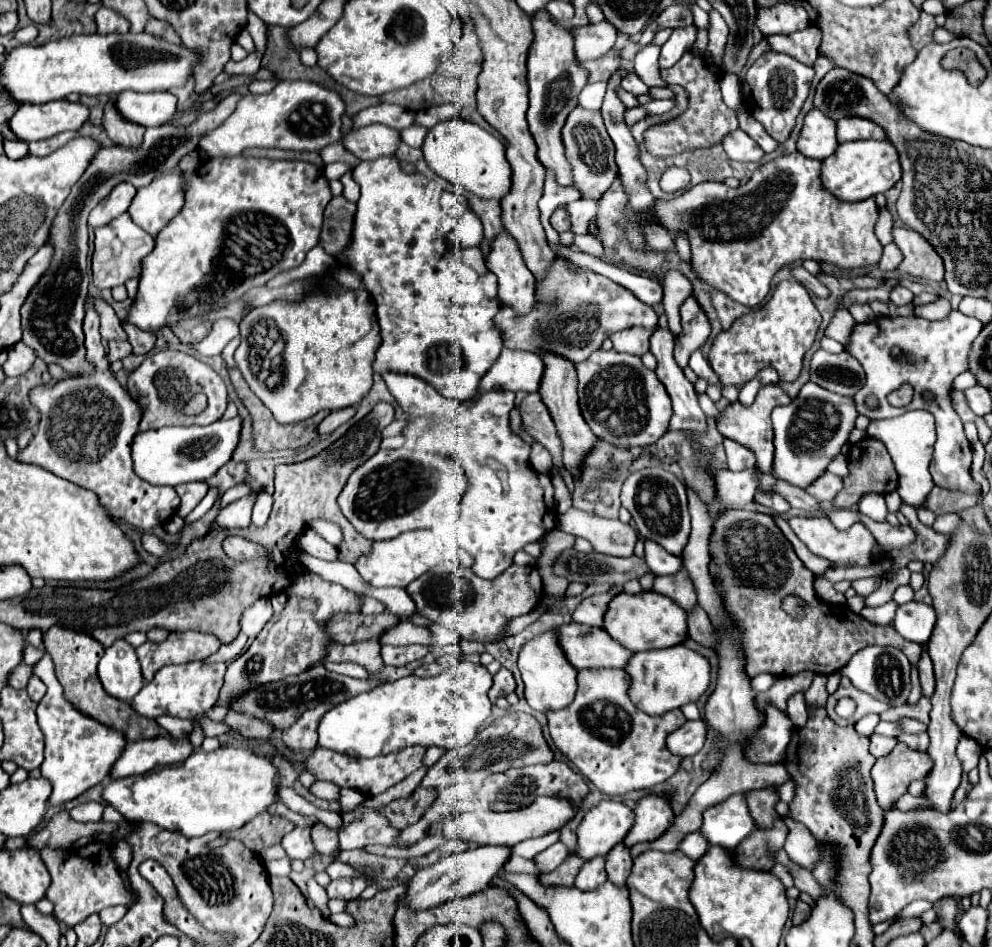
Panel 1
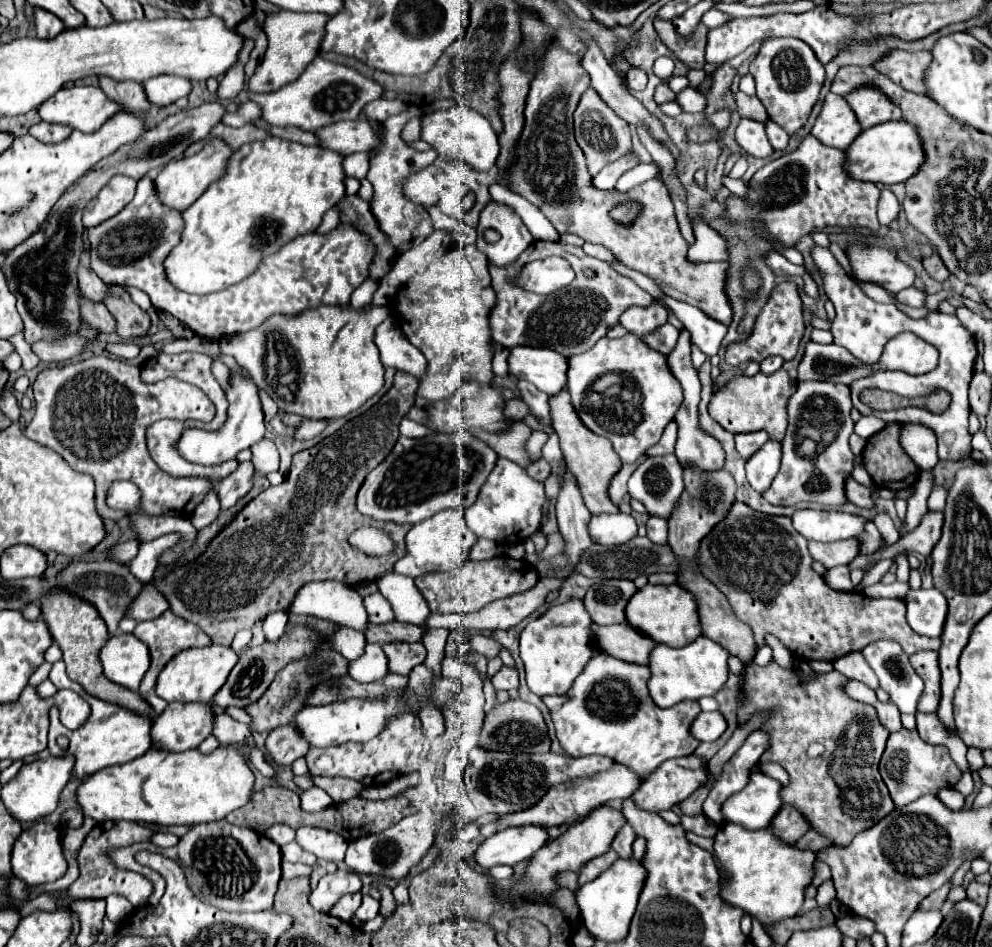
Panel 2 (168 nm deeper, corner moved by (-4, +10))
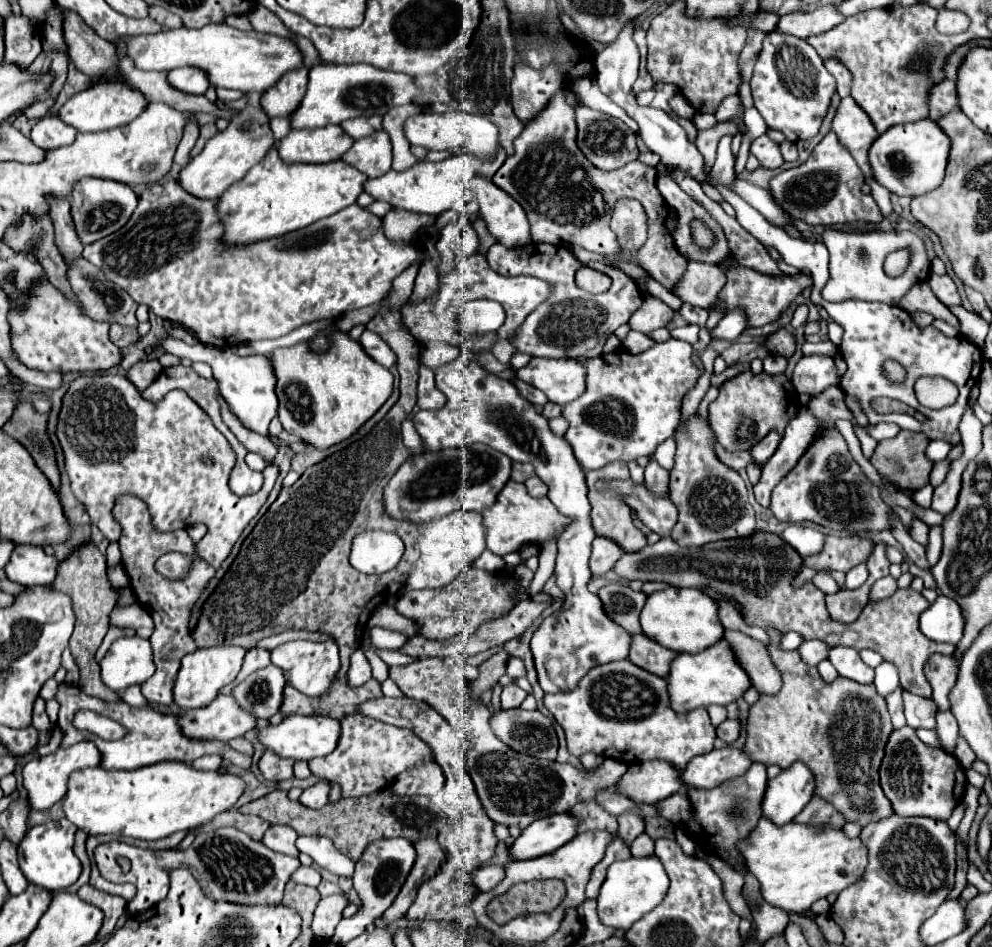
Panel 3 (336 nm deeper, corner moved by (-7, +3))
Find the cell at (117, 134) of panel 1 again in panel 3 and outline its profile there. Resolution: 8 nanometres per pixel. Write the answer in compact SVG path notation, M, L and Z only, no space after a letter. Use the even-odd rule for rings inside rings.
M68 13L64 23L64 37L68 45L70 61L76 65L78 71L94 75L106 75L110 73L110 67L116 67L118 57L110 43L106 43L102 37L94 35L90 27L78 19L78 15Z

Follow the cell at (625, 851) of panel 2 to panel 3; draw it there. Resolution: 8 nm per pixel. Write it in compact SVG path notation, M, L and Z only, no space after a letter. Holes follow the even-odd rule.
M628 811L626 815L618 817L618 835L630 845L640 833L644 833L644 817L638 813Z

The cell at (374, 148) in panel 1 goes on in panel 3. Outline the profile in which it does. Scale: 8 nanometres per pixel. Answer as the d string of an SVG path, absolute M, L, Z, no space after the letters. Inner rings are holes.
M326 125L320 129L290 131L280 143L278 153L286 163L328 163L338 161L342 153L352 147L354 139L348 137L340 125Z

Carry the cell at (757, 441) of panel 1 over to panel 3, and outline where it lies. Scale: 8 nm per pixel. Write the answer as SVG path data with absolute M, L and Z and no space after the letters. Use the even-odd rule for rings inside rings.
M742 371L722 383L720 395L708 407L708 421L718 443L726 447L726 451L744 451L762 441L772 429L784 433L786 423L796 415L798 407L796 391L786 375L766 375L764 371L754 375L752 371Z

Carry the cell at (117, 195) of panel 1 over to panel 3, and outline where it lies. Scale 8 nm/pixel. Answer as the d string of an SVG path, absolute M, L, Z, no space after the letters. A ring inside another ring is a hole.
M80 179L78 183L74 183L72 191L72 219L78 239L82 241L82 245L88 245L102 237L108 237L110 233L126 225L136 205L138 197L124 183L114 183L110 179Z

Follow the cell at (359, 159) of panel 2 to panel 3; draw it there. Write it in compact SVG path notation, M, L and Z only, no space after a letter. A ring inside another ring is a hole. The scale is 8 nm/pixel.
M452 155L444 161L418 161L416 167L410 167L406 171L390 169L382 177L368 179L364 185L364 191L370 193L374 199L386 201L398 209L406 209L406 211L420 209L420 213L426 213L426 215L440 215L442 211L448 211L458 203L472 201L470 179L482 169L484 169L484 163L480 167L480 159L474 155Z

